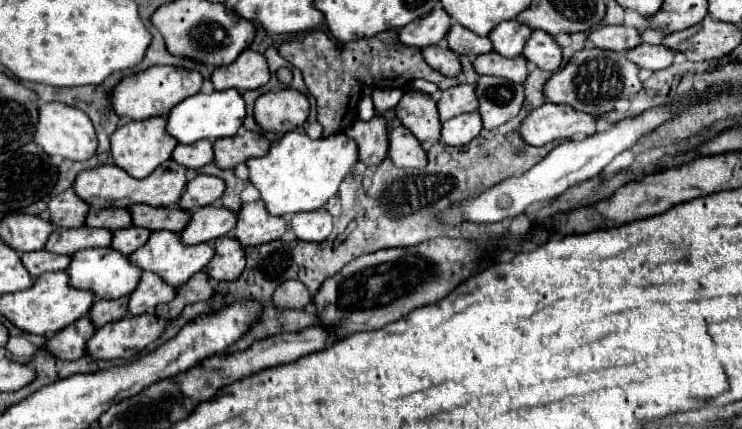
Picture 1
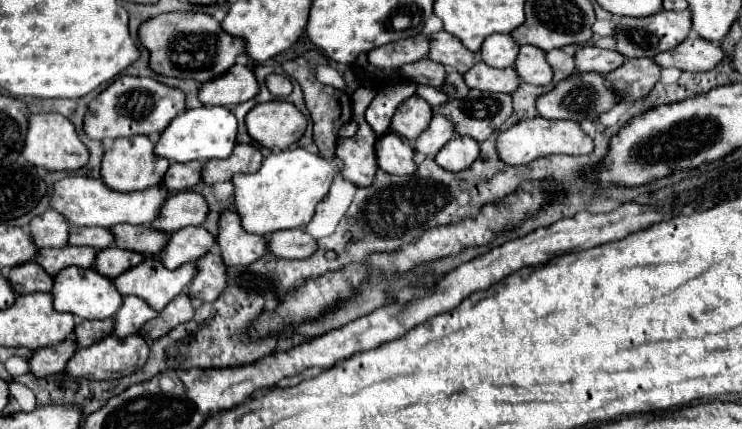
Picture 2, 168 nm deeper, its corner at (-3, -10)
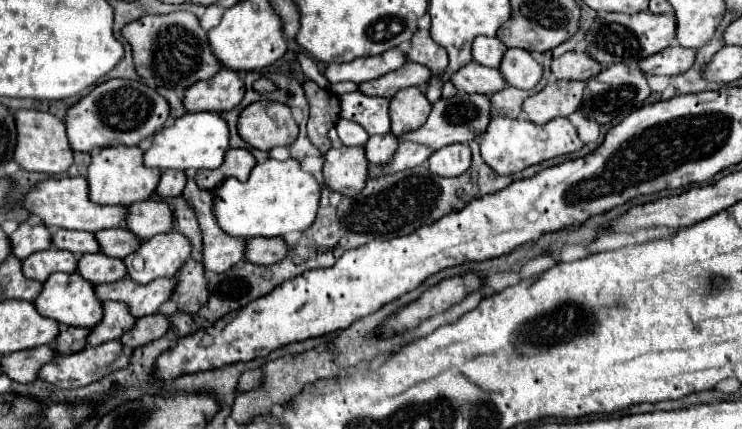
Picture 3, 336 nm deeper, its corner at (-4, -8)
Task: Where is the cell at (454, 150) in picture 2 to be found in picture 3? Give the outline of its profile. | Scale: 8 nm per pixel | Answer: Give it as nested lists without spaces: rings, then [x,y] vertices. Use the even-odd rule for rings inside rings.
[[[448,145],[438,153],[432,153],[428,159],[430,171],[440,177],[456,177],[462,175],[472,163],[468,145]]]

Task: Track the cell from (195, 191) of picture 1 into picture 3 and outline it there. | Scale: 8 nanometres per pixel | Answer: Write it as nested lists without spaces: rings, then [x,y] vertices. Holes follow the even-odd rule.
[[[140,201],[126,207],[124,227],[140,241],[172,231],[172,211],[164,201]]]

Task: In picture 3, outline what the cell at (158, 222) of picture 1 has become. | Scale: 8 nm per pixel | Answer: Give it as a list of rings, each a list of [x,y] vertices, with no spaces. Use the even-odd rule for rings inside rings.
[[[122,227],[98,231],[94,237],[100,245],[100,253],[114,257],[114,259],[124,259],[140,245],[140,241],[134,241],[134,237],[130,237],[130,233],[126,233],[126,229]]]

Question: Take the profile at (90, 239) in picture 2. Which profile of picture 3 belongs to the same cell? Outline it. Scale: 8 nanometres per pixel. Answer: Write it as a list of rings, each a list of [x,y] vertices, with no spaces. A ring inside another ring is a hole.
[[[56,229],[52,233],[52,245],[56,249],[70,251],[74,255],[84,255],[84,253],[98,253],[98,245],[94,245],[94,235],[92,233],[74,233],[70,229]]]

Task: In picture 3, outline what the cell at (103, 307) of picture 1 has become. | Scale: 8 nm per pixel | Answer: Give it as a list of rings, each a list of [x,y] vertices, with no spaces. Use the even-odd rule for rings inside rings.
[[[62,327],[60,335],[56,337],[56,345],[54,345],[56,355],[70,355],[70,353],[76,353],[76,351],[84,349],[86,347],[86,337],[88,337],[86,329]]]

